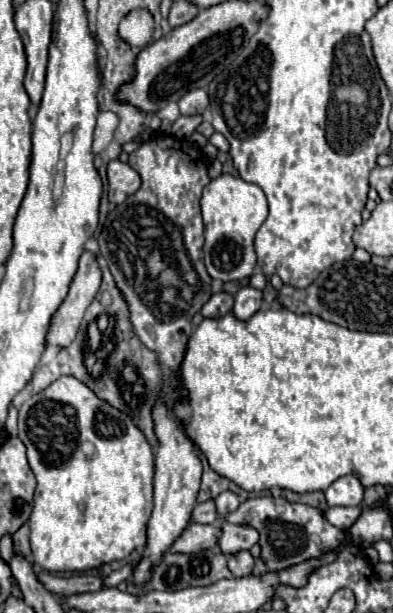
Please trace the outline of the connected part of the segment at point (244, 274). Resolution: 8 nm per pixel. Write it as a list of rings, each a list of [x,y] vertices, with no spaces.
[[[220,174],[204,188],[200,198],[200,208],[202,208],[204,238],[206,238],[204,264],[208,274],[214,280],[222,280],[222,282],[232,282],[252,276],[256,266],[252,240],[268,216],[268,204],[262,188],[244,182],[242,178],[236,178],[232,174]]]

